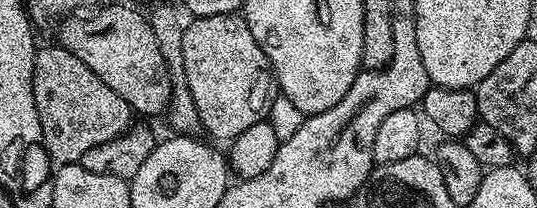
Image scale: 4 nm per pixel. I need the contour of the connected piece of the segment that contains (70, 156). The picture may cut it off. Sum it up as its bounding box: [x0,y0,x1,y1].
[33,45,134,164]

